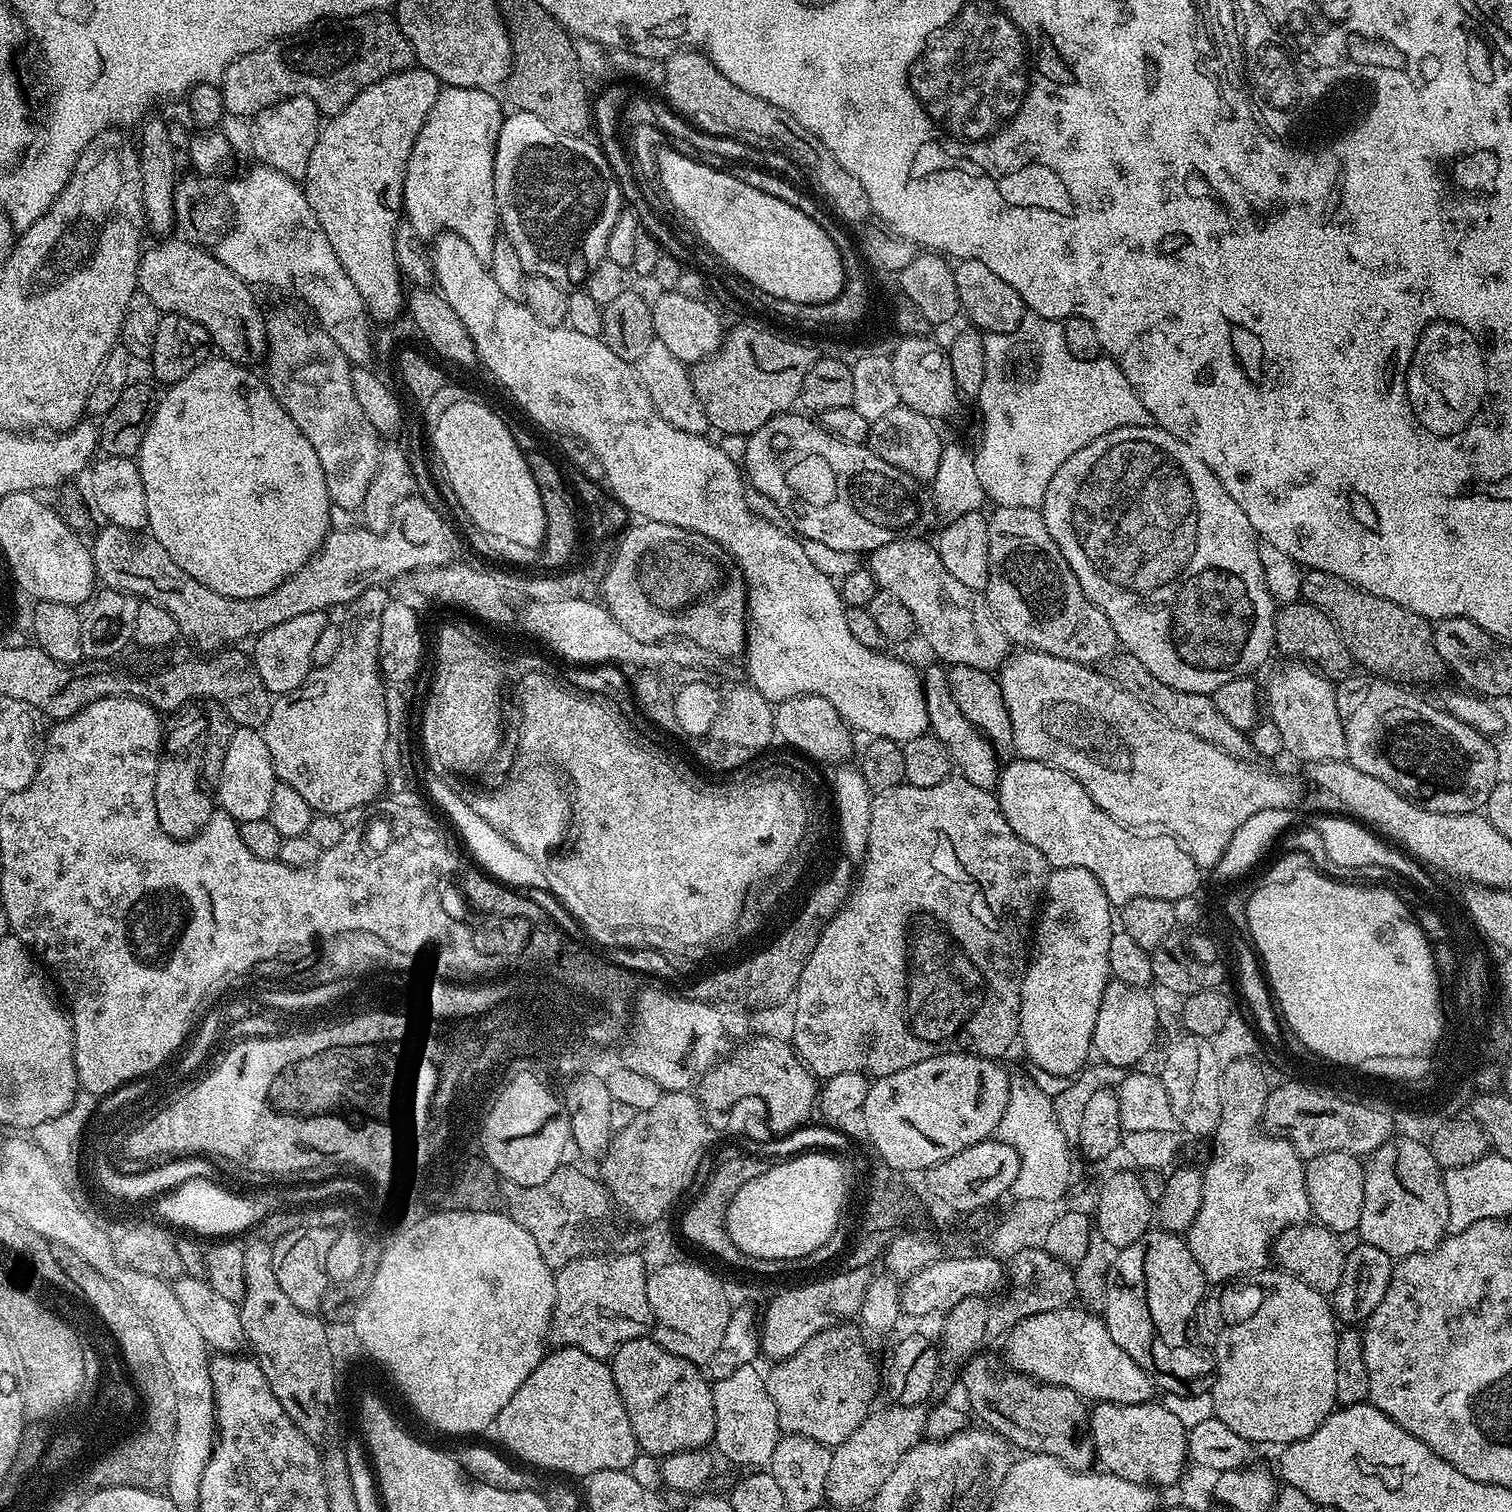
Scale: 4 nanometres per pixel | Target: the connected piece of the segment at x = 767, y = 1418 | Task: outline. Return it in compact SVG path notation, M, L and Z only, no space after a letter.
M755 1363L744 1365L712 1384L716 1415L715 1451L730 1463L741 1464L744 1470L760 1470L771 1465L774 1446L778 1446L782 1435L778 1410L774 1398L770 1398L765 1373L756 1368Z

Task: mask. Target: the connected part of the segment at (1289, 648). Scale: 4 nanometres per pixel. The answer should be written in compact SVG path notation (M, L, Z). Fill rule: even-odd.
M1299 600L1277 609L1273 643L1278 652L1288 655L1288 658L1303 658L1316 665L1323 675L1334 682L1351 675L1350 666L1353 667L1354 661L1337 628L1324 611L1308 601Z

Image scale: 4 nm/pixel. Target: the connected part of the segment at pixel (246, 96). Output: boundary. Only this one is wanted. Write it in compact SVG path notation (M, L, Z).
M387 11L363 12L357 16L329 18L310 28L305 28L302 32L295 32L293 36L272 40L250 54L239 56L224 71L219 90L224 95L224 110L229 117L251 118L257 116L262 110L282 102L288 96L305 96L314 101L321 114L331 118L338 115L359 92L366 90L366 86L395 72L405 72L413 67L413 64L412 47L402 34L402 30L396 25L395 15Z

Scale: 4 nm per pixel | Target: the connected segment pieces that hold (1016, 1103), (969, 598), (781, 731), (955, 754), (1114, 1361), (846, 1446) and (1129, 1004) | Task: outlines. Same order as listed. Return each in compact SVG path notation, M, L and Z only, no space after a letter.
M1024 1076L1011 1077L1008 1085L1006 1110L996 1127L997 1139L1014 1146L1019 1156L1018 1178L1012 1183L1011 1195L1015 1199L1060 1198L1072 1184L1069 1135L1059 1126L1053 1097L1044 1093L1032 1080Z
M901 535L867 553L866 566L876 580L877 589L894 594L894 598L910 610L915 631L918 636L920 632L937 661L948 666L961 664L995 673L1009 659L1010 641L992 617L987 599L958 582L958 578L942 566L940 555L931 543L908 535Z
M802 694L791 696L775 705L772 722L777 737L785 740L785 745L791 746L797 753L803 754L813 762L825 760L831 766L839 765L852 750L852 738L849 725L844 719L818 694Z
M932 662L928 669L923 669L922 683L931 735L935 736L938 742L942 742L942 746L946 746L959 775L964 776L971 784L979 788L995 789L1002 771L1001 761L996 755L996 749L993 748L983 732L964 717L962 710L958 710L958 706L950 694L947 671L939 663Z
M1069 1306L1050 1310L1042 1314L1029 1316L1020 1321L1011 1332L1007 1333L1008 1345L1004 1348L1004 1356L1008 1359L1008 1368L1021 1372L1024 1376L1033 1376L1044 1384L1057 1384L1074 1390L1088 1402L1107 1402L1109 1404L1147 1404L1153 1399L1154 1385L1152 1379L1110 1338L1110 1330L1097 1313L1083 1306Z
M894 1404L873 1411L864 1425L846 1442L832 1448L830 1474L826 1474L824 1499L836 1508L863 1509L882 1488L899 1459L916 1444L925 1439L928 1408L924 1404Z
M1111 979L1103 991L1095 1019L1093 1049L1105 1063L1123 1068L1133 1067L1150 1050L1156 1040L1158 1008L1143 987Z

